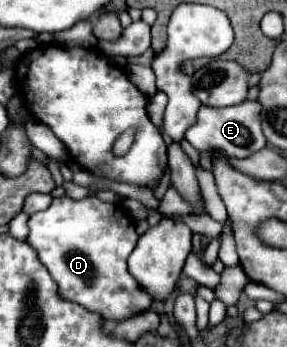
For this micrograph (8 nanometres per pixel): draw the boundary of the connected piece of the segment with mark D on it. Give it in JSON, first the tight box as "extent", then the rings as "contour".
{"extent":[26,197,152,321],"contour":[[[56,197],[48,209],[38,211],[28,219],[28,227],[30,233],[26,243],[54,277],[64,299],[98,311],[106,321],[124,321],[150,309],[152,295],[142,291],[126,265],[126,259],[138,241],[138,233],[134,229],[134,219],[122,205],[112,205],[98,197],[84,197],[80,201]]]}

